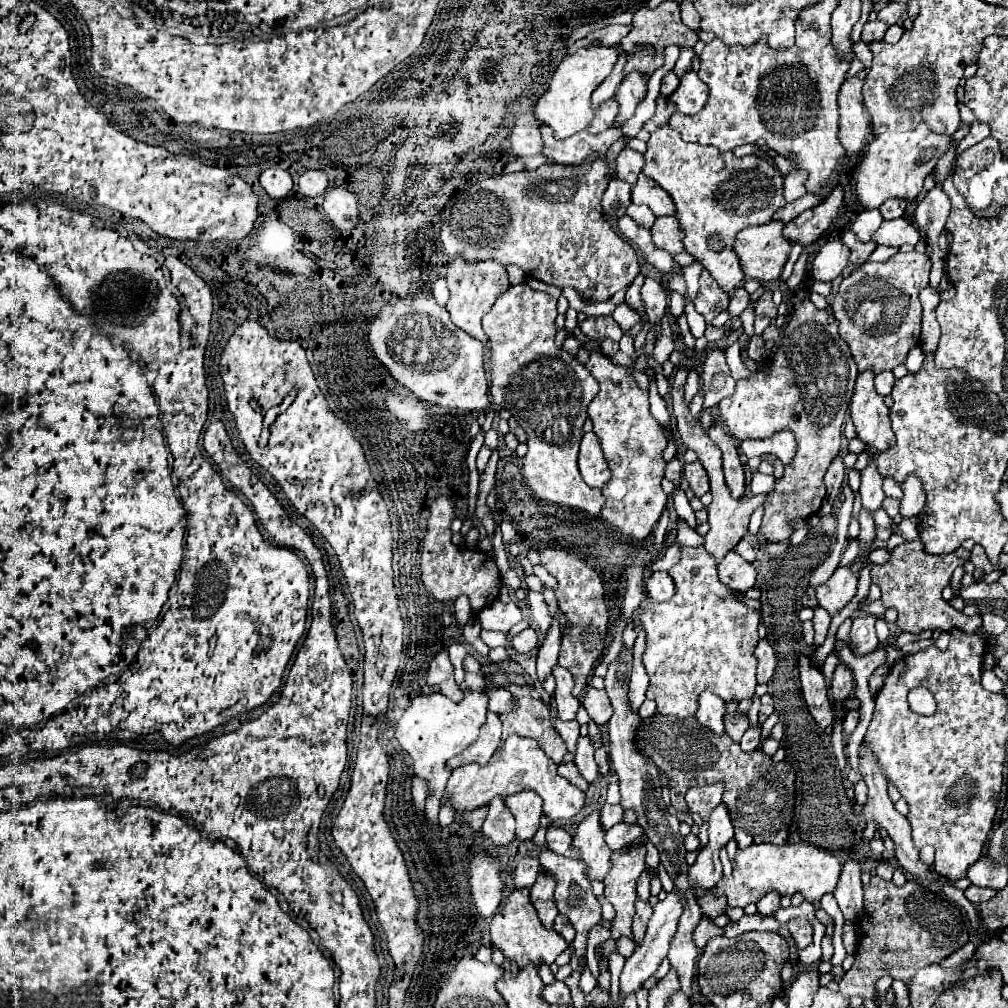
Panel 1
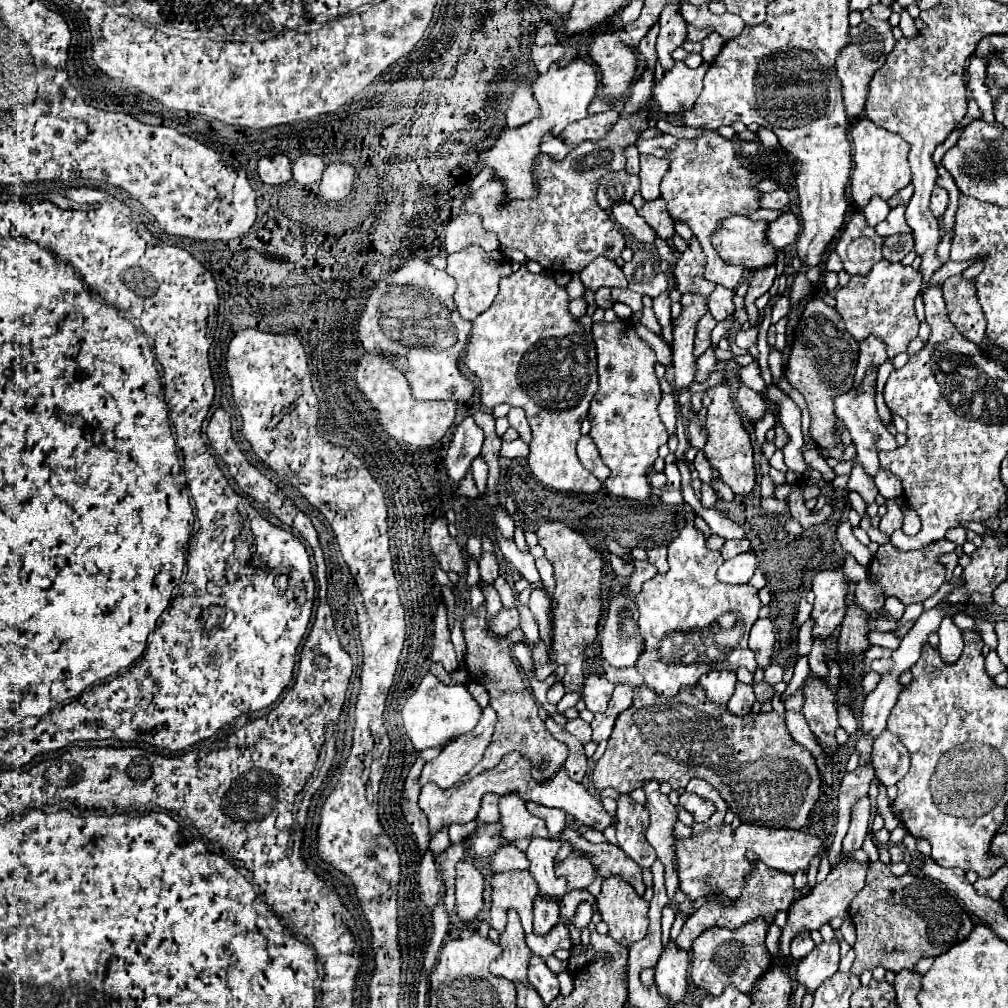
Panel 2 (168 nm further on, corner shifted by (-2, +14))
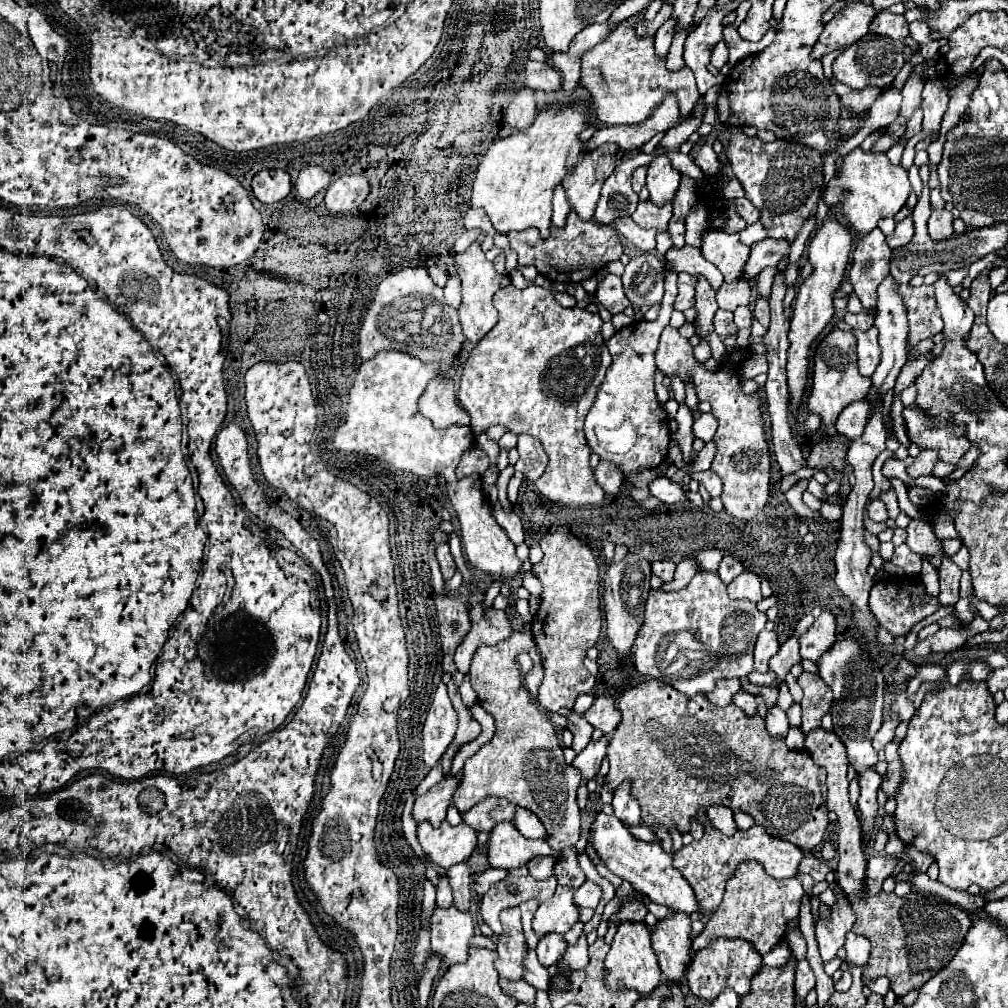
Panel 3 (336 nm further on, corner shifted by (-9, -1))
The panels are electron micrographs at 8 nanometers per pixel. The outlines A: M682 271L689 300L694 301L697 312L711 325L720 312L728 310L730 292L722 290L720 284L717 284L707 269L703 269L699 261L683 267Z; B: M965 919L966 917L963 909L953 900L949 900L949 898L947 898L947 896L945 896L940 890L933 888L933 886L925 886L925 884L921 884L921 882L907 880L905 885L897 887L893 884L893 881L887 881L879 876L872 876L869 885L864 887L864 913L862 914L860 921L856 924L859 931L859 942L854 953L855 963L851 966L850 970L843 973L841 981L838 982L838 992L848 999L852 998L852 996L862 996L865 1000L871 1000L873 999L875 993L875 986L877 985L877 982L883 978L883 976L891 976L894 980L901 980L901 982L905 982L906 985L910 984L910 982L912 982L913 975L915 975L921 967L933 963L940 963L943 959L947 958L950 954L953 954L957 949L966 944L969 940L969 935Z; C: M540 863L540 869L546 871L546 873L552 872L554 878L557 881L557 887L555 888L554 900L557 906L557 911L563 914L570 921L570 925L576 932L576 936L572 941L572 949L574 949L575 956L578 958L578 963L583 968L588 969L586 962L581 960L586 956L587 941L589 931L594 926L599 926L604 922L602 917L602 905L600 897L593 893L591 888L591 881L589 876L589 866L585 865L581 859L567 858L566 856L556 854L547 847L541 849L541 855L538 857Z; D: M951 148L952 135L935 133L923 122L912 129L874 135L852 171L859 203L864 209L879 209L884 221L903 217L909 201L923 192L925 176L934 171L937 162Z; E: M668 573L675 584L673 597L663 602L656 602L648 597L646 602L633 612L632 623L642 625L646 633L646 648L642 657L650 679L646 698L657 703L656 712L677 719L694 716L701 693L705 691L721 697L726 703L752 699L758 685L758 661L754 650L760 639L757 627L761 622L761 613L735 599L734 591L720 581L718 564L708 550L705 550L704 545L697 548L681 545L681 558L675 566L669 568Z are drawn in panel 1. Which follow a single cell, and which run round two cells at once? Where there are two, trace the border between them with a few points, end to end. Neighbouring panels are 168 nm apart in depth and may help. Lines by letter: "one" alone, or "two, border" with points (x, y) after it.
A: two, border (704, 269), (698, 278), (698, 287), (694, 301)
B: one
C: one
D: two, border (908, 202), (905, 199), (889, 197), (879, 208)
E: one

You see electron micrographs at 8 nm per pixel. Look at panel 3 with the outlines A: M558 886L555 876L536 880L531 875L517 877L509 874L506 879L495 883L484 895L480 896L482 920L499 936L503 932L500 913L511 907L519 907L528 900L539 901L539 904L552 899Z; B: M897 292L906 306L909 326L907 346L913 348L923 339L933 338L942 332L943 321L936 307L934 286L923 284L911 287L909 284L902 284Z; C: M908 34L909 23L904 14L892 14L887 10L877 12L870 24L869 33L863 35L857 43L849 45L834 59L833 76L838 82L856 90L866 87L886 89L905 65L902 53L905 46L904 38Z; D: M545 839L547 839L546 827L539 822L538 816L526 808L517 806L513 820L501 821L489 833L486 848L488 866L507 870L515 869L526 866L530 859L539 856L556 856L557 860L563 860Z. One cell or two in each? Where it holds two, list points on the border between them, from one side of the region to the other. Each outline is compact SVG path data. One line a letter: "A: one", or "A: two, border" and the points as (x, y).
A: one
B: one
C: two, border (869, 32), (883, 34), (895, 40), (903, 41)
D: two, border (513, 820), (513, 824), (527, 838), (544, 840)

